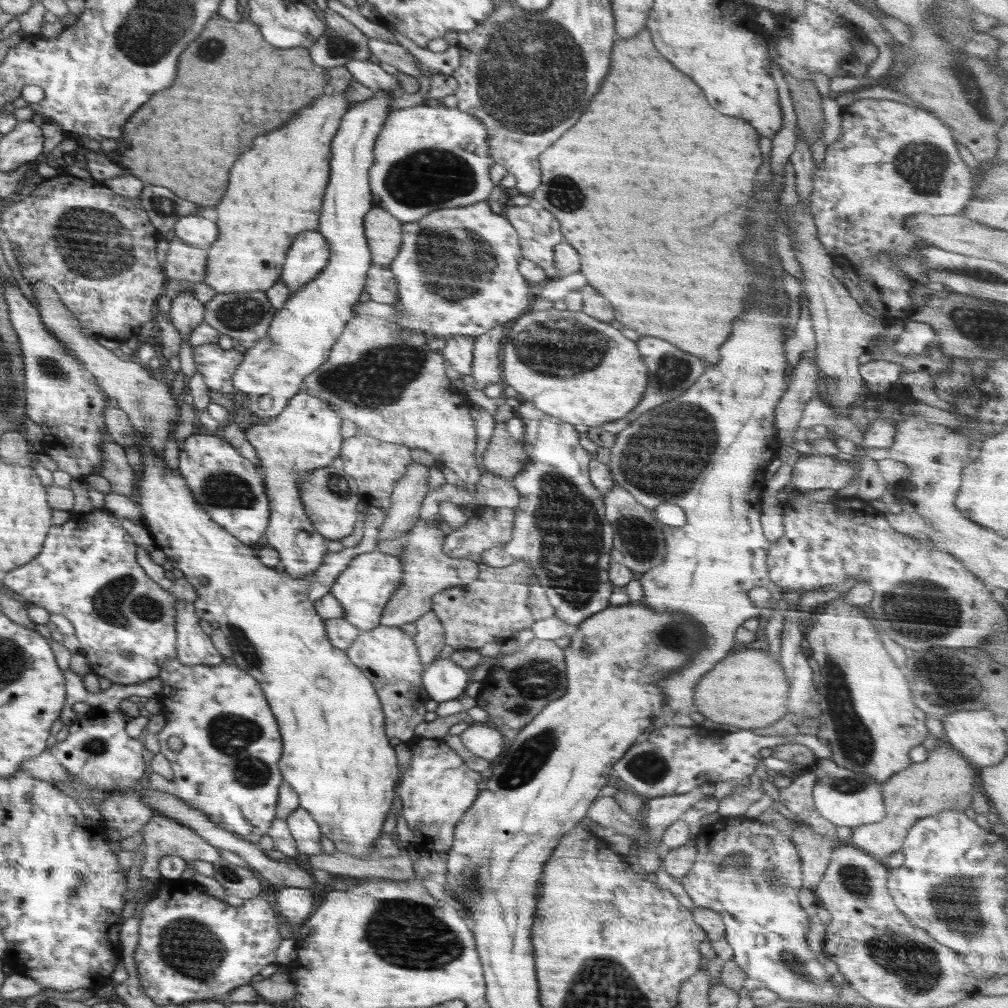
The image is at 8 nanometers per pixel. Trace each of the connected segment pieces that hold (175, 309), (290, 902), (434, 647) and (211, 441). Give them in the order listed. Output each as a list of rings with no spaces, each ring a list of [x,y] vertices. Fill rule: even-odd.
[[[193,290],[180,291],[171,300],[169,317],[180,332],[181,341],[189,339],[192,331],[204,320],[204,303],[194,297]]]
[[[275,888],[274,902],[279,916],[292,926],[304,923],[312,914],[314,897],[310,891],[298,888]]]
[[[428,612],[424,616],[420,616],[415,620],[414,624],[417,633],[414,635],[413,641],[418,650],[418,658],[420,658],[420,666],[424,671],[435,661],[436,656],[445,646],[444,628],[438,616],[432,612]]]
[[[195,431],[186,438],[178,456],[178,472],[192,492],[192,498],[208,512],[216,524],[240,542],[258,542],[268,528],[270,502],[266,496],[262,471],[217,434]]]

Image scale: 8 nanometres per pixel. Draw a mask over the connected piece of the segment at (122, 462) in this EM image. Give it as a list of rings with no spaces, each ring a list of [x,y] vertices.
[[[106,432],[102,438],[100,451],[102,451],[103,470],[101,476],[110,481],[111,493],[132,497],[135,475],[130,465],[130,459],[126,456],[125,449],[114,442],[110,434]]]

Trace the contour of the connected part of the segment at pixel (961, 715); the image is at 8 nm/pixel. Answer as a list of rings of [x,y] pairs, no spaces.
[[[960,709],[960,712],[952,712],[941,720],[945,730],[944,740],[954,750],[958,750],[971,764],[980,766],[996,766],[1006,758],[1006,735],[1003,726],[997,724],[994,712],[984,709]]]

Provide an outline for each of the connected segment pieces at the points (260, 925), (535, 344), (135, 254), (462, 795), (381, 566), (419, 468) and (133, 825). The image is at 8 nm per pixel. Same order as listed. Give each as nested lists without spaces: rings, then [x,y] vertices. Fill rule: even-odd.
[[[162,879],[162,884],[156,888],[152,898],[144,906],[141,913],[142,920],[140,920],[140,930],[138,930],[139,944],[134,952],[134,961],[138,967],[138,977],[140,983],[148,998],[151,998],[158,1006],[166,1004],[187,1004],[193,1001],[222,1001],[228,1002],[228,994],[242,985],[248,985],[252,981],[252,976],[256,976],[268,964],[276,963],[276,951],[281,943],[280,932],[278,932],[278,923],[276,922],[275,912],[269,900],[264,894],[257,897],[243,900],[240,906],[231,906],[226,901],[210,896],[204,888],[191,879]]]
[[[552,308],[522,313],[509,328],[501,358],[502,382],[505,386],[512,386],[524,397],[523,402],[534,404],[539,411],[573,426],[579,423],[588,427],[603,426],[606,422],[628,415],[640,403],[648,381],[647,369],[637,344],[618,332],[615,323],[596,320],[581,310],[574,312]]]
[[[58,174],[51,178],[44,178],[30,195],[15,204],[8,205],[3,209],[1,219],[2,230],[4,230],[8,242],[12,245],[12,252],[16,256],[18,266],[20,266],[20,274],[28,280],[28,283],[46,282],[46,284],[50,284],[56,290],[60,302],[74,314],[74,318],[78,318],[82,330],[91,333],[93,337],[101,336],[124,343],[131,336],[138,336],[142,324],[146,324],[152,316],[155,316],[156,312],[152,312],[152,308],[156,308],[157,300],[164,293],[167,284],[163,264],[156,259],[156,246],[158,246],[159,239],[164,238],[164,235],[154,228],[154,225],[149,220],[147,211],[140,205],[132,204],[128,198],[120,196],[113,189],[108,188],[92,177],[84,179],[73,175]]]
[[[415,739],[409,747],[412,751],[410,766],[401,777],[400,785],[395,788],[395,793],[402,800],[401,816],[414,832],[412,845],[419,851],[447,852],[452,847],[456,826],[476,802],[481,792],[478,784],[486,777],[468,768],[443,739]]]
[[[380,551],[366,552],[354,556],[344,572],[333,581],[330,594],[340,602],[343,619],[350,622],[360,631],[368,631],[379,625],[383,609],[388,599],[396,591],[402,579],[402,554],[388,556]]]
[[[411,462],[406,475],[402,479],[397,480],[392,495],[390,495],[392,505],[385,509],[386,515],[384,515],[384,519],[382,519],[382,523],[378,527],[378,541],[400,538],[400,536],[404,536],[407,531],[414,527],[420,516],[419,510],[422,501],[430,492],[428,475],[428,466]]]
[[[112,792],[106,796],[98,810],[104,823],[118,831],[126,839],[136,832],[142,831],[145,825],[153,818],[154,811],[146,805],[138,792]]]

